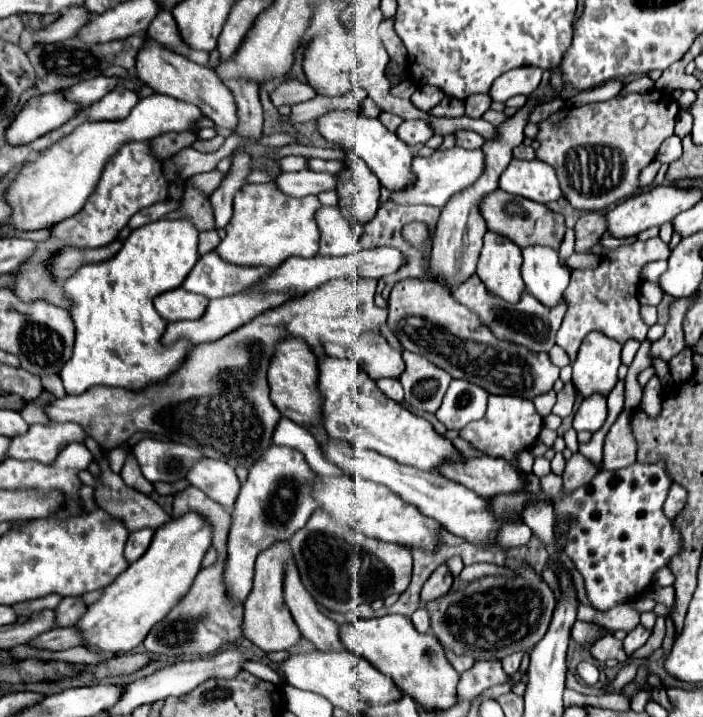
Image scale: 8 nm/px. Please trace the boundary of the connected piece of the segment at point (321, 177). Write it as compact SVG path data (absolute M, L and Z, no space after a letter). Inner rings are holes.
M300 170L300 172L280 172L274 180L278 190L290 196L308 196L308 194L320 194L324 190L336 188L336 176L326 172L312 172L312 170Z

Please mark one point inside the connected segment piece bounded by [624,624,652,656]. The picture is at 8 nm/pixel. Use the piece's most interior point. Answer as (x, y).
(635, 638)

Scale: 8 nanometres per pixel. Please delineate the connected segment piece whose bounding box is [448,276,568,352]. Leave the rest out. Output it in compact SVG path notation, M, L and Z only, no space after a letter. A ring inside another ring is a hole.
M470 276L468 280L464 280L464 284L456 284L456 288L448 290L460 304L468 306L470 312L476 312L480 316L480 322L488 326L490 332L494 332L494 336L518 346L526 346L532 352L548 352L554 346L556 332L564 320L564 312L568 310L568 302L564 298L560 298L560 304L556 304L556 308L544 308L544 304L540 304L540 300L536 300L528 292L524 292L524 296L520 296L516 304L508 304L506 300L492 296L492 292L484 288L478 276Z

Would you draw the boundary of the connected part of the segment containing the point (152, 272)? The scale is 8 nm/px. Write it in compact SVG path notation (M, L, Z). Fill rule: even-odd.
M158 220L132 230L130 236L124 240L122 248L112 258L94 264L84 264L72 274L72 278L64 280L62 290L64 296L70 300L70 314L76 324L74 354L60 370L66 394L82 394L98 384L142 390L156 380L162 382L168 374L172 374L180 366L190 346L186 340L178 340L178 344L172 346L160 344L166 320L162 320L154 310L152 298L180 286L182 280L192 270L192 266L196 264L196 260L198 260L198 232L196 228L192 228L192 220Z

